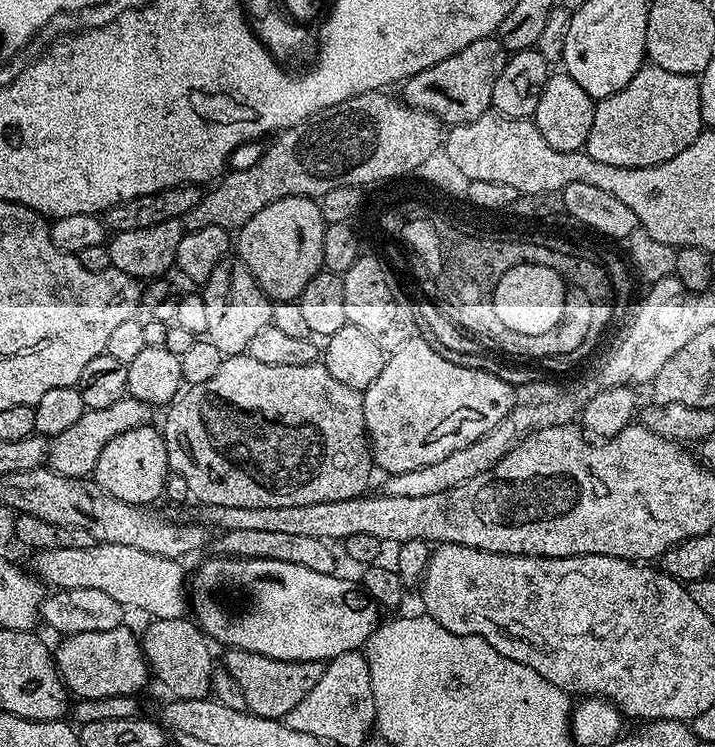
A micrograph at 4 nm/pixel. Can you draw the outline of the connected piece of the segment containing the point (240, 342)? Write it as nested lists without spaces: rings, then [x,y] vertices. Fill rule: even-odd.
[[[225,258],[214,266],[214,274],[202,285],[207,325],[204,336],[225,358],[247,353],[250,341],[272,323],[273,301],[258,286],[254,274],[238,258]]]

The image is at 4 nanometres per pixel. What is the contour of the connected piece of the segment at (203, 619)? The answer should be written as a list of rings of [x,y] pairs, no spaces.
[[[213,555],[213,560],[208,560],[196,573],[190,576],[190,612],[194,617],[196,624],[204,630],[205,633],[215,643],[224,644],[225,649],[241,648],[247,652],[260,654],[266,658],[275,660],[285,660],[286,662],[310,662],[319,660],[327,662],[341,656],[347,652],[355,652],[363,649],[367,645],[372,631],[381,623],[381,609],[375,600],[367,594],[362,594],[359,587],[356,588],[348,580],[343,580],[340,574],[317,574],[315,570],[306,570],[306,566],[294,566],[294,562],[274,562],[270,558],[238,558],[237,556]]]

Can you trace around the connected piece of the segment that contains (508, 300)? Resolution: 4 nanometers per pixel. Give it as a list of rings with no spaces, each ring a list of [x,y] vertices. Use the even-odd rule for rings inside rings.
[[[518,265],[506,270],[493,292],[494,310],[502,326],[523,334],[545,334],[558,326],[564,309],[566,281],[546,266]]]

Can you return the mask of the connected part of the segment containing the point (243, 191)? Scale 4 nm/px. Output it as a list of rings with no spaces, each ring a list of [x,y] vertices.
[[[384,90],[358,94],[354,98],[346,98],[346,102],[338,102],[338,106],[323,108],[321,112],[309,116],[293,128],[283,129],[273,139],[277,140],[261,154],[257,164],[221,175],[215,185],[217,188],[201,195],[198,206],[191,208],[182,217],[185,229],[193,232],[202,230],[202,226],[222,226],[229,230],[239,230],[246,222],[250,222],[250,218],[254,218],[254,214],[258,214],[258,210],[282,198],[319,198],[330,190],[338,190],[338,186],[354,186],[357,189],[363,184],[380,186],[384,181],[399,181],[407,177],[407,172],[419,173],[426,160],[441,151],[442,121],[434,114],[411,108],[403,99],[396,97],[395,100],[394,97],[387,96],[388,94]]]

